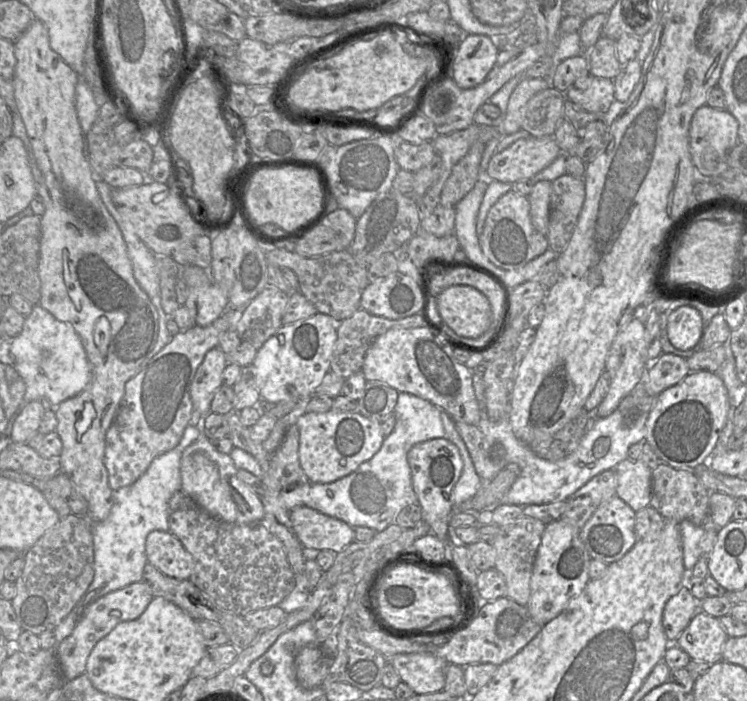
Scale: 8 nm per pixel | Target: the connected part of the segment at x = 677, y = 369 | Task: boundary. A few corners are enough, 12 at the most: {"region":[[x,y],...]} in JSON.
{"region":[[662,353],[641,382],[657,397],[689,373],[687,359]]}

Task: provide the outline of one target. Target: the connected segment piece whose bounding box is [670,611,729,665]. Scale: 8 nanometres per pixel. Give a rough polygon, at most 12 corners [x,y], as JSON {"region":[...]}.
{"region":[[698,611],[677,640],[692,660],[722,660],[728,637],[718,618]]}

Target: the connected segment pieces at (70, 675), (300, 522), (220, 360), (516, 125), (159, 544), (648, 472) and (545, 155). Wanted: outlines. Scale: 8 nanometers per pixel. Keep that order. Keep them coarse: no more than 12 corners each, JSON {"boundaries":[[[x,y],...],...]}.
{"boundaries":[[[142,580],[85,609],[55,646],[63,678],[85,673],[96,643],[140,617],[153,598]],[[313,508],[289,511],[304,548],[342,551],[354,528]],[[206,353],[190,386],[193,411],[210,412],[223,385],[226,354]],[[522,77],[509,97],[501,132],[519,131],[528,101],[549,79]],[[169,531],[145,541],[147,563],[164,575],[189,580],[194,561]],[[641,460],[616,467],[616,495],[635,512],[650,506],[652,470]],[[553,137],[521,138],[492,155],[485,177],[515,184],[561,153]]]}

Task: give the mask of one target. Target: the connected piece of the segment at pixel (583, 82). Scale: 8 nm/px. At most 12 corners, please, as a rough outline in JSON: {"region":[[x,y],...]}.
{"region":[[587,75],[564,93],[590,113],[615,100],[613,79]]}

